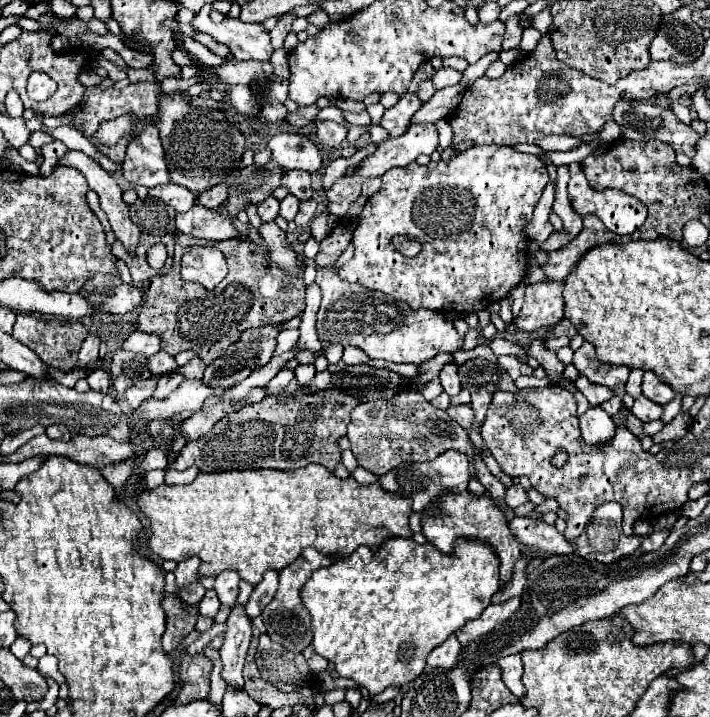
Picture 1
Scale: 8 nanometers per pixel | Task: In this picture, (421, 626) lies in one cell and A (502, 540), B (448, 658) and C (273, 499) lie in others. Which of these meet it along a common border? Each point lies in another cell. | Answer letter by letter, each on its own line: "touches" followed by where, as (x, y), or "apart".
A: touches (472, 538)
B: touches (436, 647)
C: touches (372, 547)

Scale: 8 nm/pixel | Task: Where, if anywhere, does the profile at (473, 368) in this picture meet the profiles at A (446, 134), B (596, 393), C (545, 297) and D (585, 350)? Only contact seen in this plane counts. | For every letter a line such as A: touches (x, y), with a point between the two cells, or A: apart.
A: apart
B: apart
C: apart
D: apart

